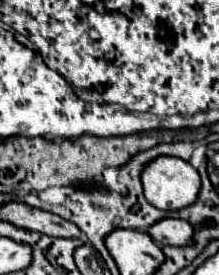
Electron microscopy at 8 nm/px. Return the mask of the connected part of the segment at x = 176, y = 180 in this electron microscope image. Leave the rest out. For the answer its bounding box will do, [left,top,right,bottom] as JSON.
[142,156,200,210]

